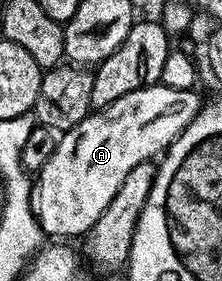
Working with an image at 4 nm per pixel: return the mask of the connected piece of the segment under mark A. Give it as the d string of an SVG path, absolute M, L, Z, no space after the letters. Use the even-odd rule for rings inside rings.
M154 83L93 110L80 124L63 132L60 140L55 140L52 155L32 184L32 215L45 236L87 235L94 221L102 217L106 205L110 205L114 193L118 193L130 169L155 160L167 151L186 125L194 121L202 106L198 92L196 89L170 89L164 83Z

